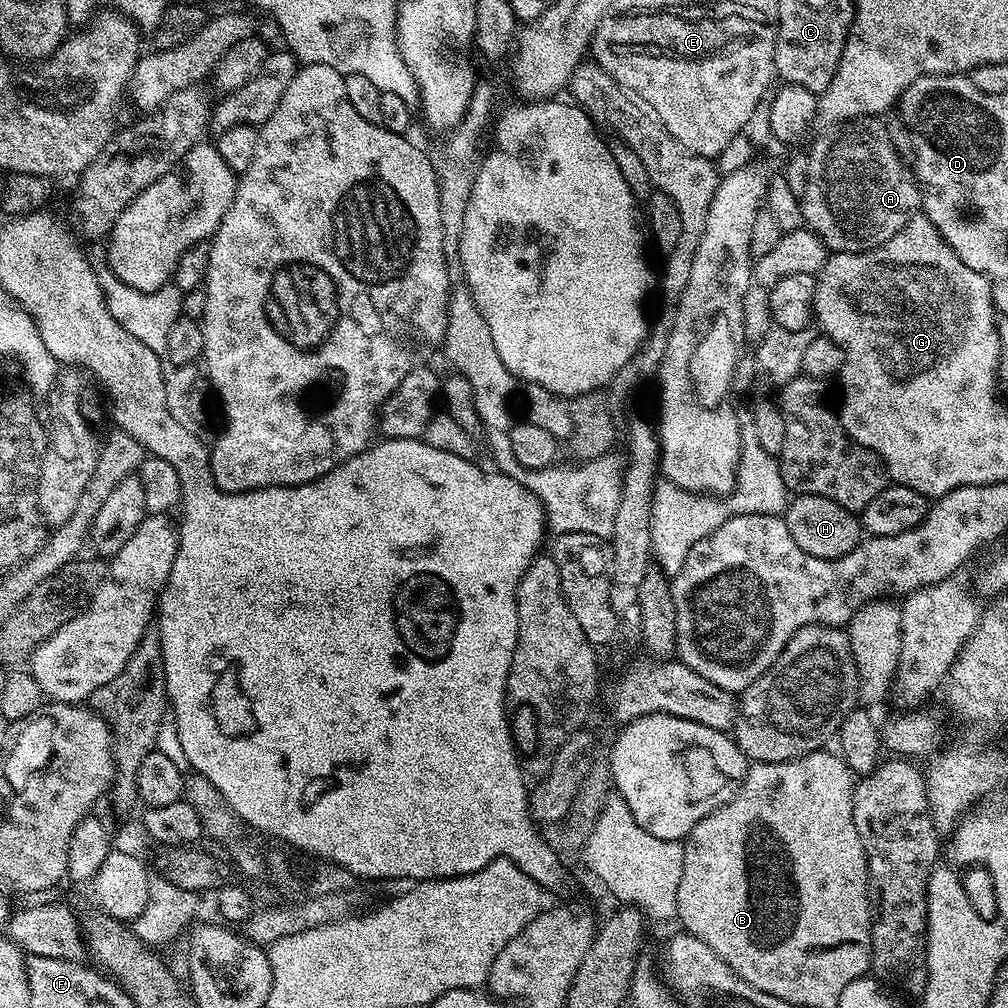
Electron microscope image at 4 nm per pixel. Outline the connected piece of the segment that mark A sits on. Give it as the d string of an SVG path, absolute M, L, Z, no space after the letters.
M863 116L860 120L847 120L821 132L824 133L813 142L807 153L810 178L806 178L806 190L800 202L805 225L822 238L829 253L865 252L882 246L882 242L894 238L894 234L898 234L898 230L902 230L902 226L921 211L922 188L913 169L898 158L883 119Z

